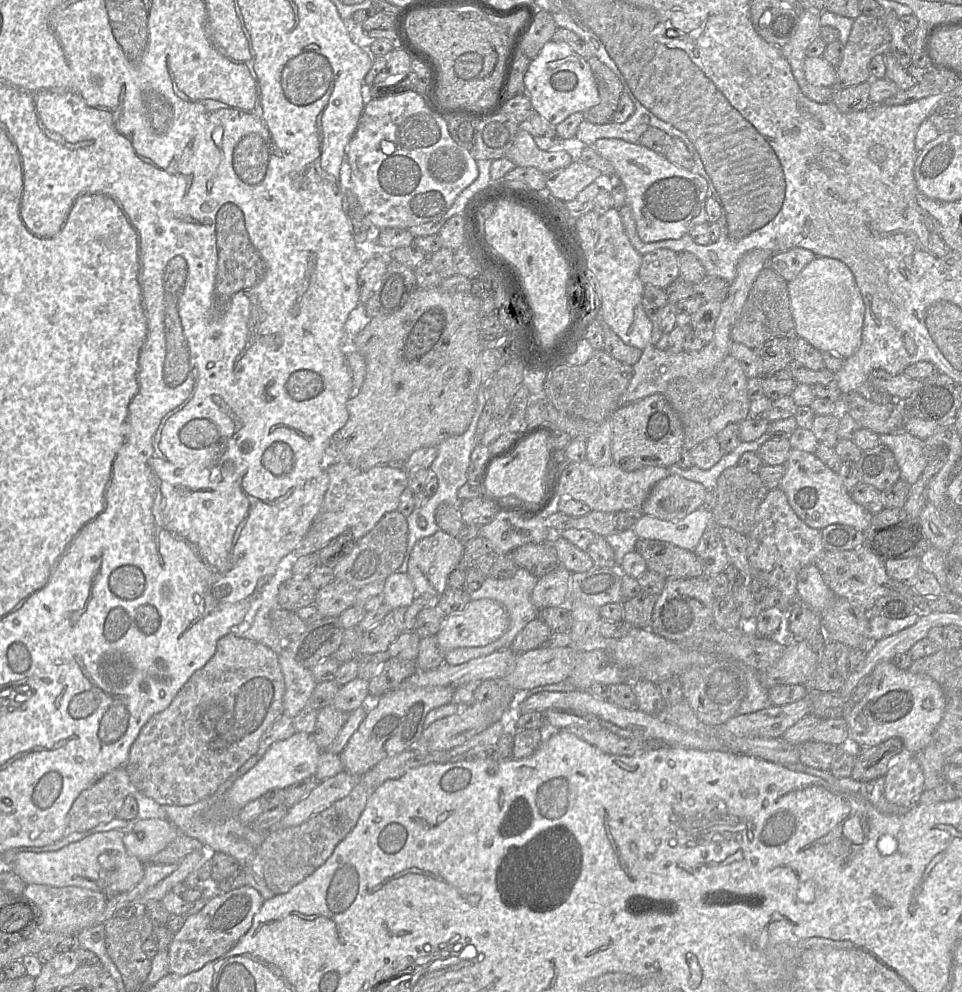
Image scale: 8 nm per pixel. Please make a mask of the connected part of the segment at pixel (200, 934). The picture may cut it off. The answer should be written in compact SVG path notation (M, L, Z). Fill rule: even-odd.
M245 885L226 894L214 894L198 913L185 916L184 925L173 936L168 948L170 973L184 976L201 969L205 964L222 957L230 951L238 940L250 929L253 917L259 912L264 901L261 894L255 888Z

